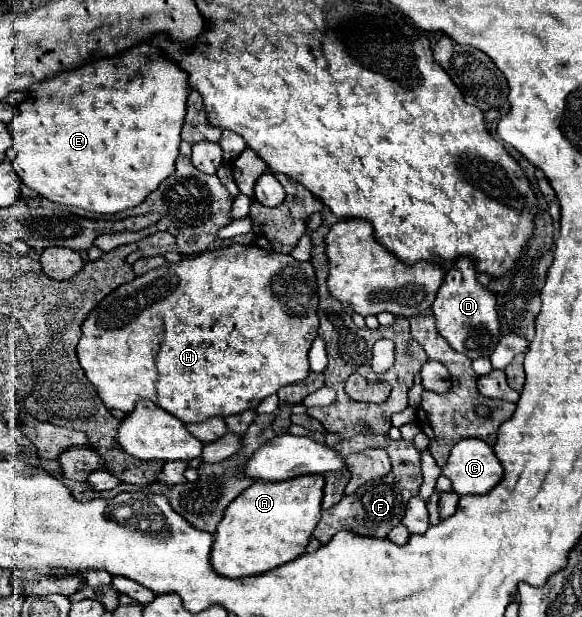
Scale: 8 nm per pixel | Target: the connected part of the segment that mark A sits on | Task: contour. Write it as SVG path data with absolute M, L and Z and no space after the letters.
M323 475L293 477L289 481L253 483L225 511L225 521L217 527L211 549L211 563L223 577L249 577L271 571L299 557L321 519Z

